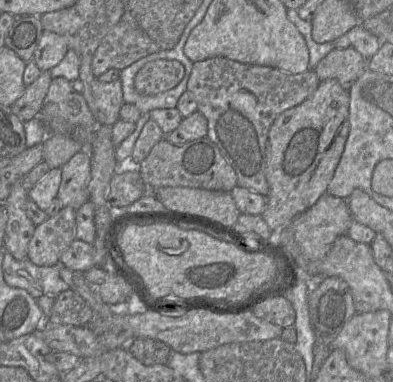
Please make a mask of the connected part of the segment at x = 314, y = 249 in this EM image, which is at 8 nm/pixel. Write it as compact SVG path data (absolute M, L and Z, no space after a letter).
M326 192L291 223L302 253L315 261L324 258L336 239L347 233L352 220L347 199Z

